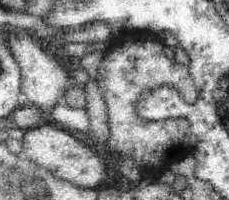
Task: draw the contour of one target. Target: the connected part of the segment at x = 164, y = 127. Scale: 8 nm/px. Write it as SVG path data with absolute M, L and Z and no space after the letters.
M139 32L119 34L106 49L98 68L97 83L107 104L107 122L110 136L107 144L110 156L114 156L114 168L120 168L120 160L132 158L140 170L163 170L172 162L179 161L189 153L188 143L191 125L186 118L143 120L137 116L136 102L144 90L156 86L173 86L185 102L196 102L198 91L189 67L166 58L165 44L156 38Z

